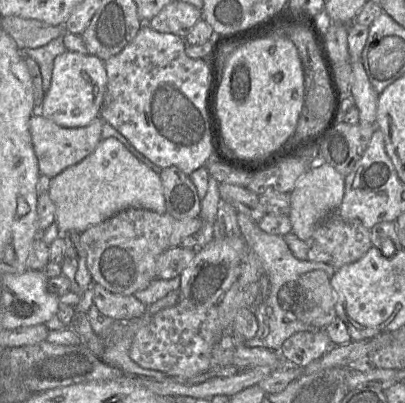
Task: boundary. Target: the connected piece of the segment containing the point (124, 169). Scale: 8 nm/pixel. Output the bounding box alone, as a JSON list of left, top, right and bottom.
[48,139,167,237]

